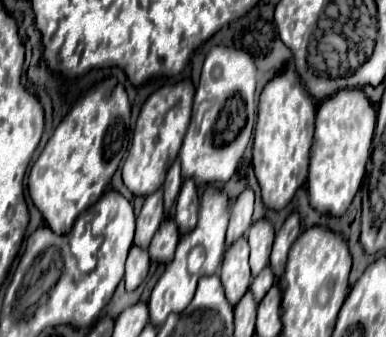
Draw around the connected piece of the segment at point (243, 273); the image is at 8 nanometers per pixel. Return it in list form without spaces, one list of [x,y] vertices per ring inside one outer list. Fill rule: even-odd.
[[[237,239],[231,247],[227,247],[223,263],[221,263],[221,283],[225,287],[225,297],[231,305],[235,305],[243,291],[251,285],[251,269],[249,269],[249,245],[247,239]]]

